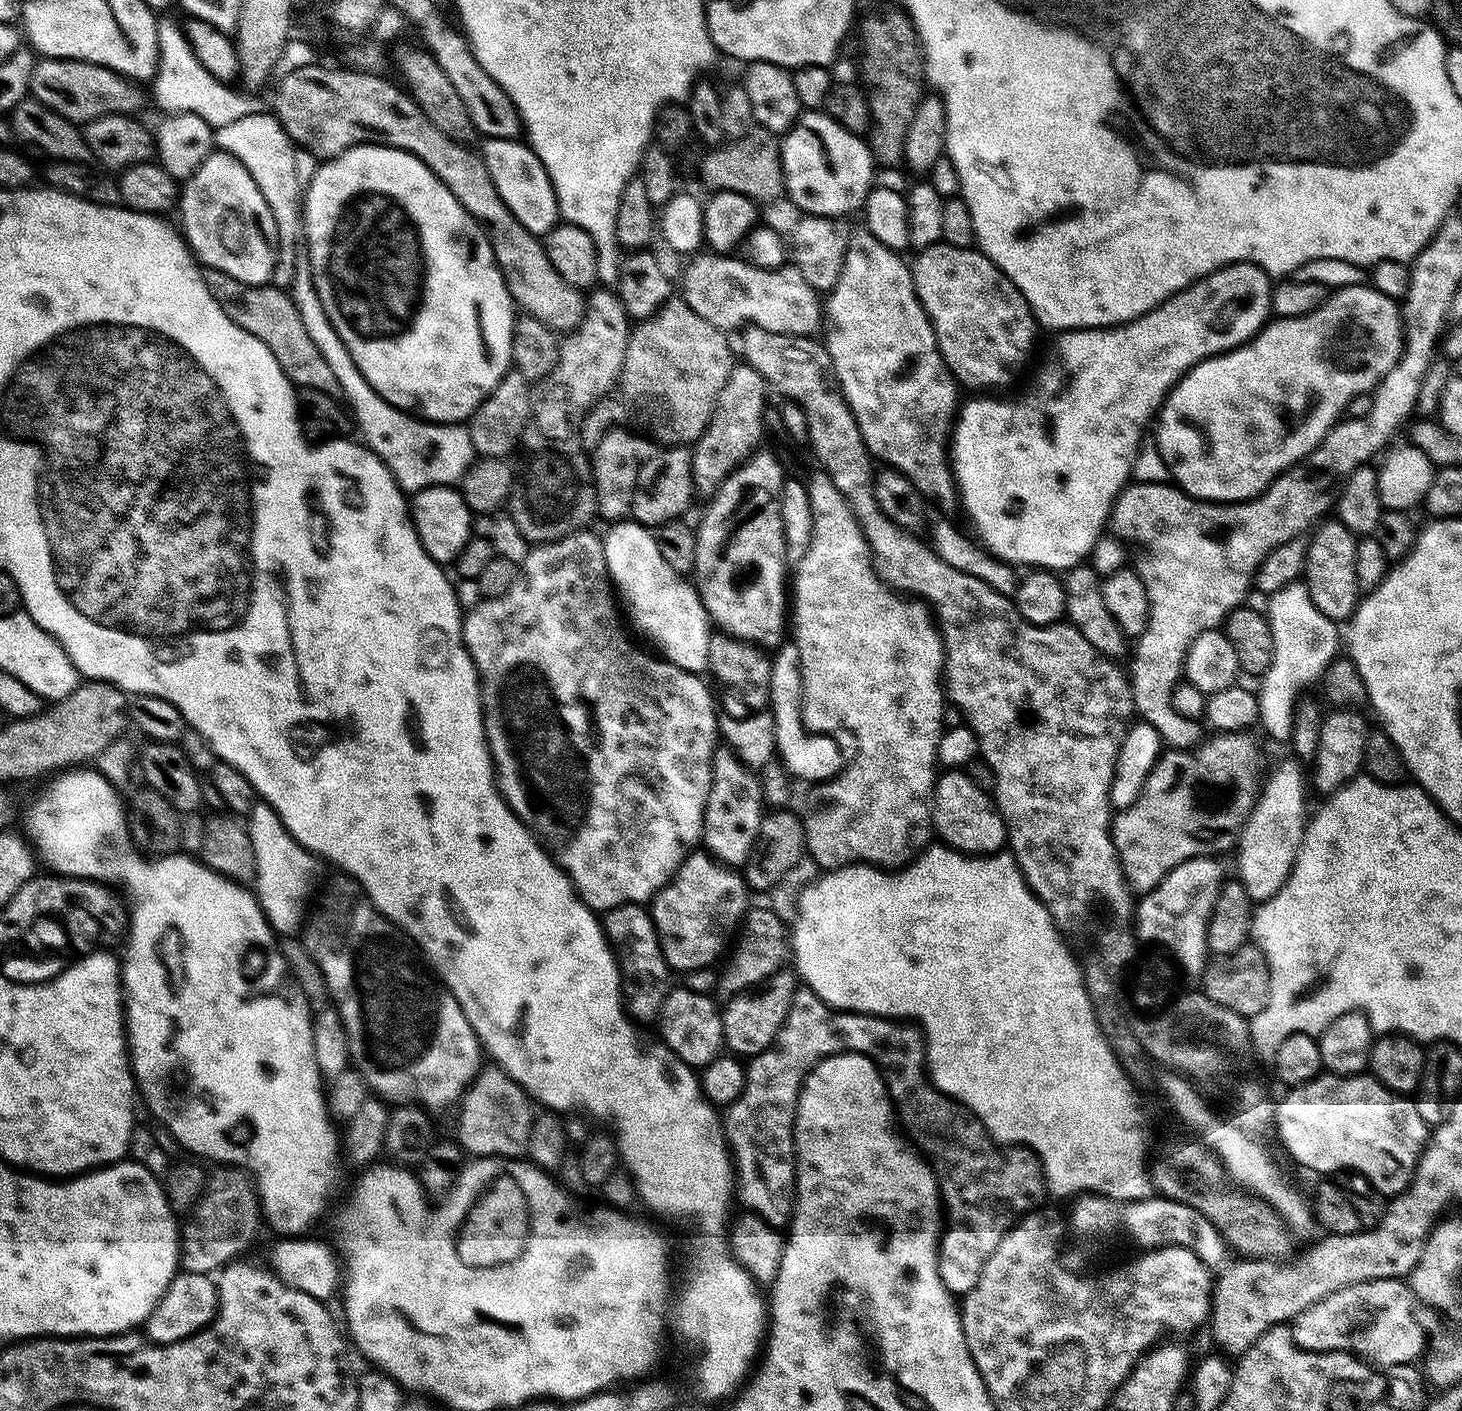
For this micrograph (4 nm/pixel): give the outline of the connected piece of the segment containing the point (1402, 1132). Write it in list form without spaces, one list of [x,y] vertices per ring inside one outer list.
[[[1322,1072],[1310,1082],[1289,1089],[1286,1094],[1277,1106],[1275,1103],[1272,1122],[1276,1124],[1285,1150],[1296,1163],[1320,1172],[1322,1176],[1336,1171],[1358,1172],[1385,1196],[1407,1191],[1430,1135],[1430,1126],[1422,1120],[1411,1097],[1393,1092],[1370,1074],[1339,1076],[1329,1072]]]

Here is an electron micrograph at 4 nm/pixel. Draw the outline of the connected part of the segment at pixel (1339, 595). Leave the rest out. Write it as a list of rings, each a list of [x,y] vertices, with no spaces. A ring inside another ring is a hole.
[[[1328,519],[1307,537],[1302,583],[1307,586],[1314,606],[1318,606],[1318,610],[1322,610],[1326,618],[1347,622],[1351,620],[1356,612],[1356,605],[1362,599],[1358,578],[1354,578],[1354,550],[1357,537],[1352,535],[1349,528],[1342,526],[1339,520]]]

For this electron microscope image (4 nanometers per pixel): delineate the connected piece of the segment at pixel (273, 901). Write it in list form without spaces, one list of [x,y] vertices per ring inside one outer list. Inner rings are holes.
[[[257,802],[249,810],[246,827],[250,846],[254,846],[256,901],[260,903],[260,909],[263,910],[273,933],[299,933],[305,923],[303,920],[304,911],[308,908],[307,900],[311,898],[312,891],[316,888],[316,879],[320,876],[321,861],[315,852],[306,850],[288,833],[280,815],[269,804]]]

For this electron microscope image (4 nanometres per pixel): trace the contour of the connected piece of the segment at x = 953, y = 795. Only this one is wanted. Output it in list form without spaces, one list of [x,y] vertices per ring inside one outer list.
[[[944,770],[932,786],[930,819],[935,832],[943,843],[969,856],[991,856],[1005,847],[1004,820],[996,808],[996,801],[968,777],[964,770]]]

